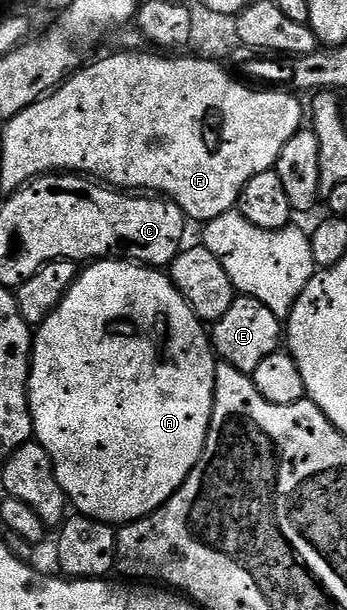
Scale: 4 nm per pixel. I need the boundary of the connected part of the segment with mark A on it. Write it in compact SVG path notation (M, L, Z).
M97 259L80 270L61 305L34 332L31 375L27 378L27 400L35 426L34 438L49 453L57 481L70 506L78 514L99 519L102 523L126 525L152 515L162 503L167 503L169 497L173 497L173 493L177 493L177 489L181 489L185 477L189 477L193 465L197 465L205 449L215 404L216 362L217 356L211 346L208 328L193 313L185 297L181 297L170 274L154 267L144 267L142 263L132 263L129 259Z

